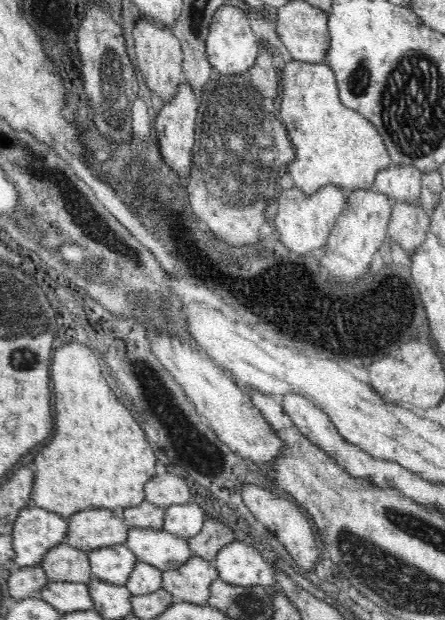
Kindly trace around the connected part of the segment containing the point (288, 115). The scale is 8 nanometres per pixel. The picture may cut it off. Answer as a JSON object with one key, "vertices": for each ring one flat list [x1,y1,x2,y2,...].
{"vertices":[[292,59,285,64,280,82,283,91,279,115,295,150,295,157,288,163,288,173,291,174,294,185,305,195,313,195,325,185,347,189,347,193,353,189,372,189,375,175,391,166,392,159,378,129,358,111,353,111,340,102,336,77,328,64,305,63]]}

